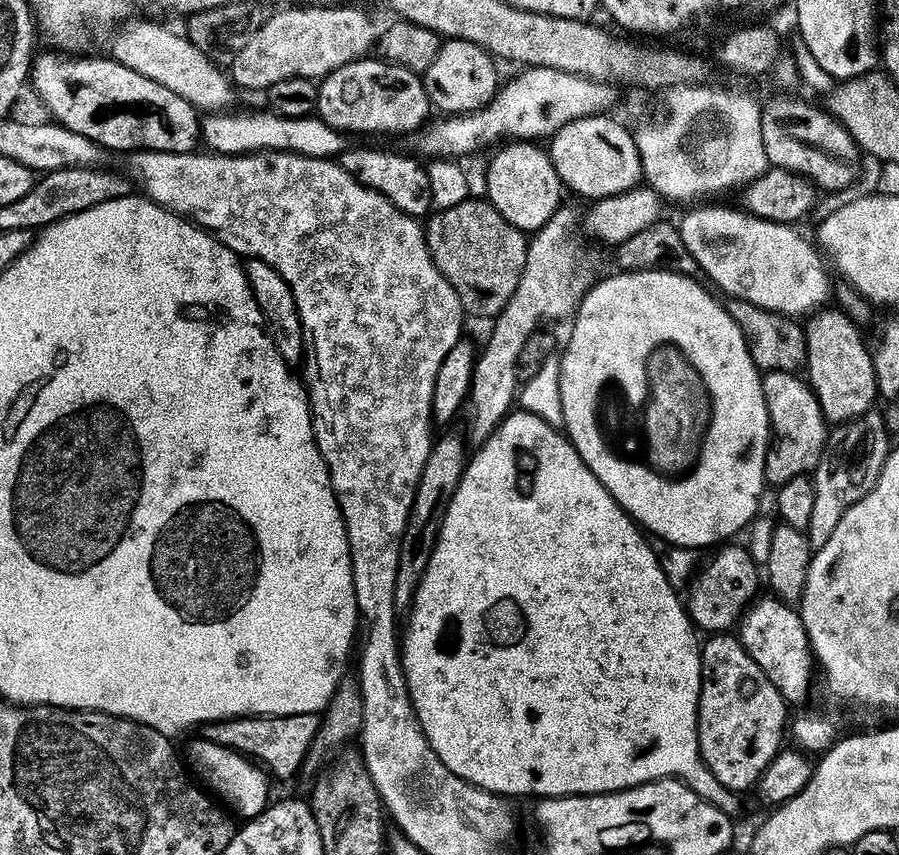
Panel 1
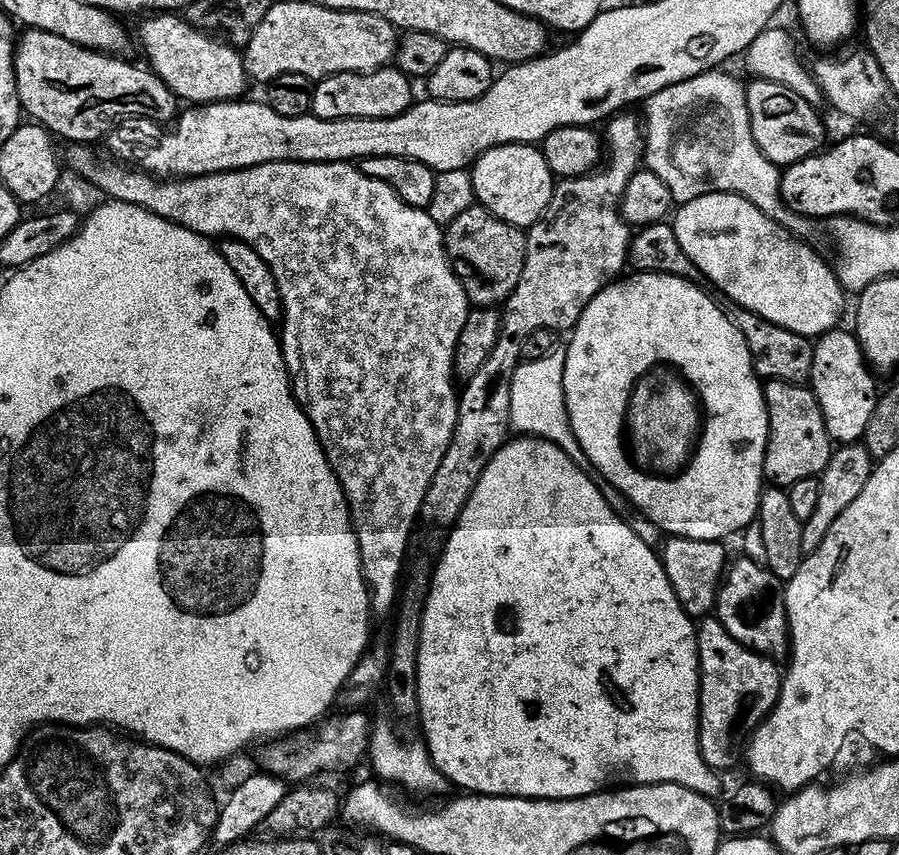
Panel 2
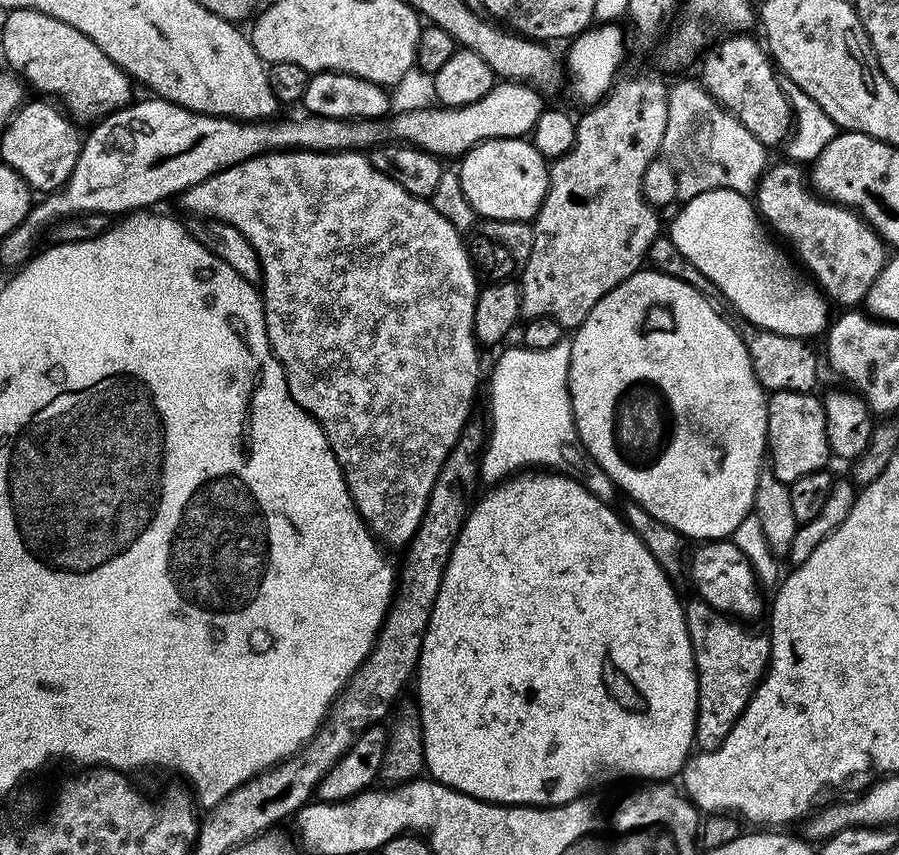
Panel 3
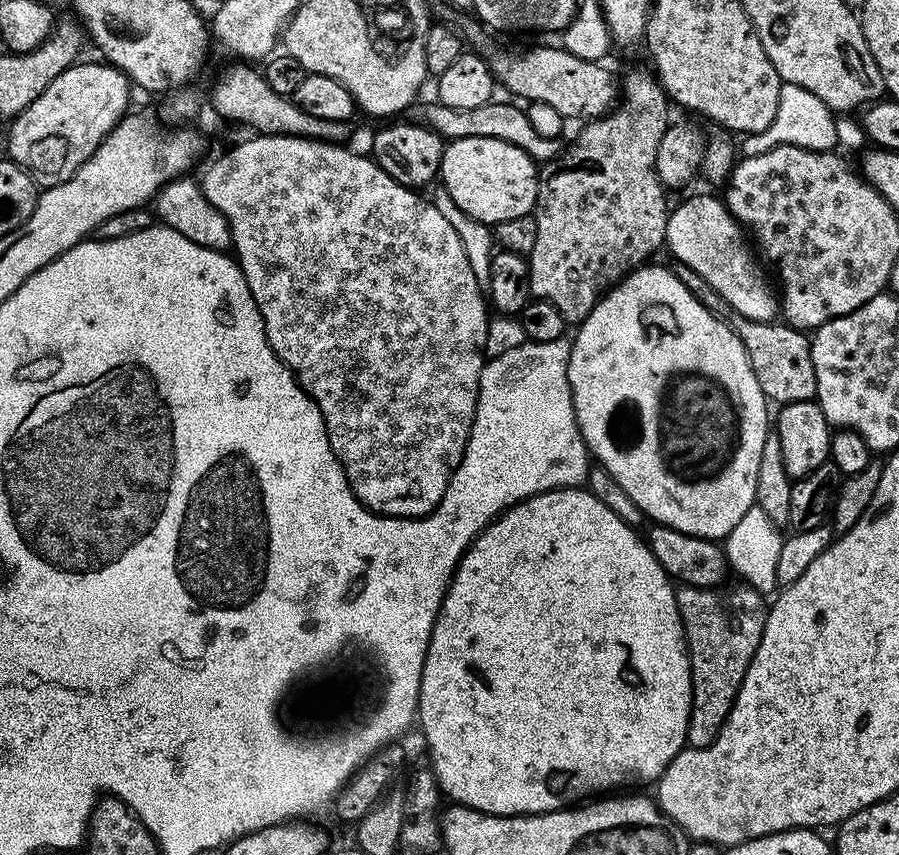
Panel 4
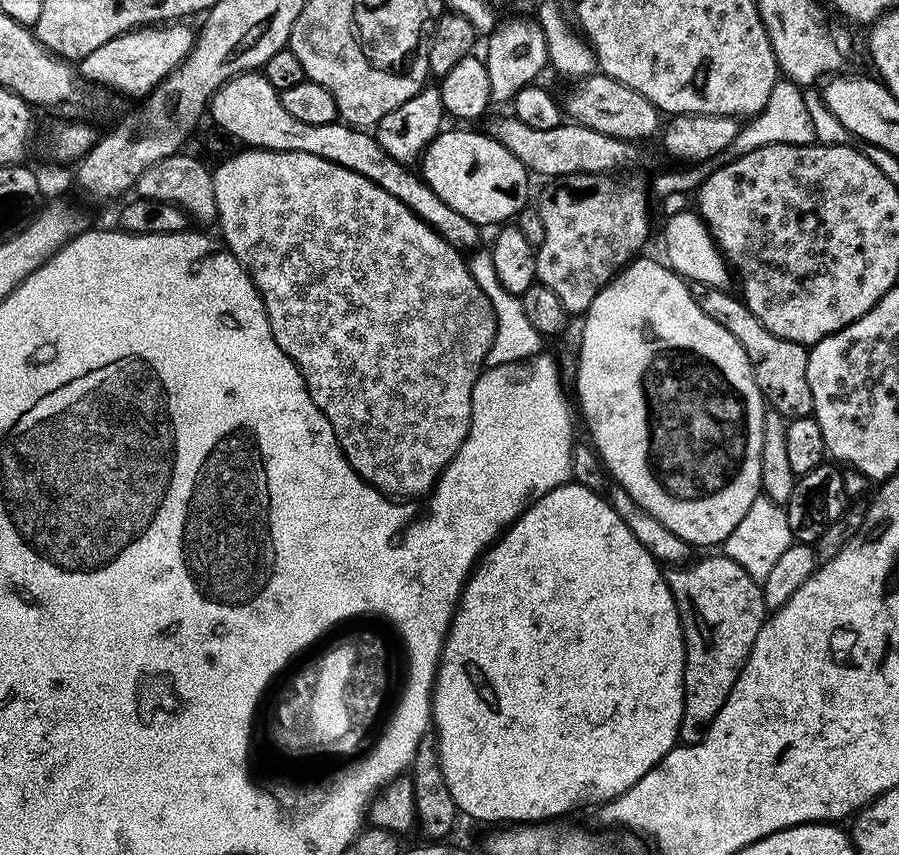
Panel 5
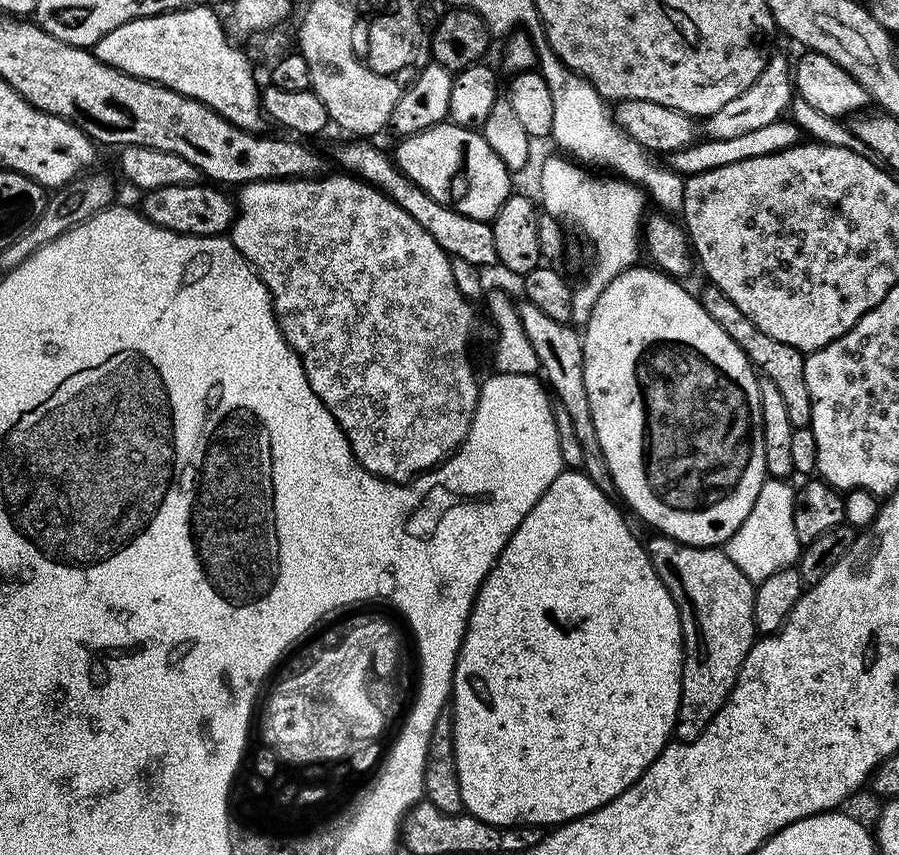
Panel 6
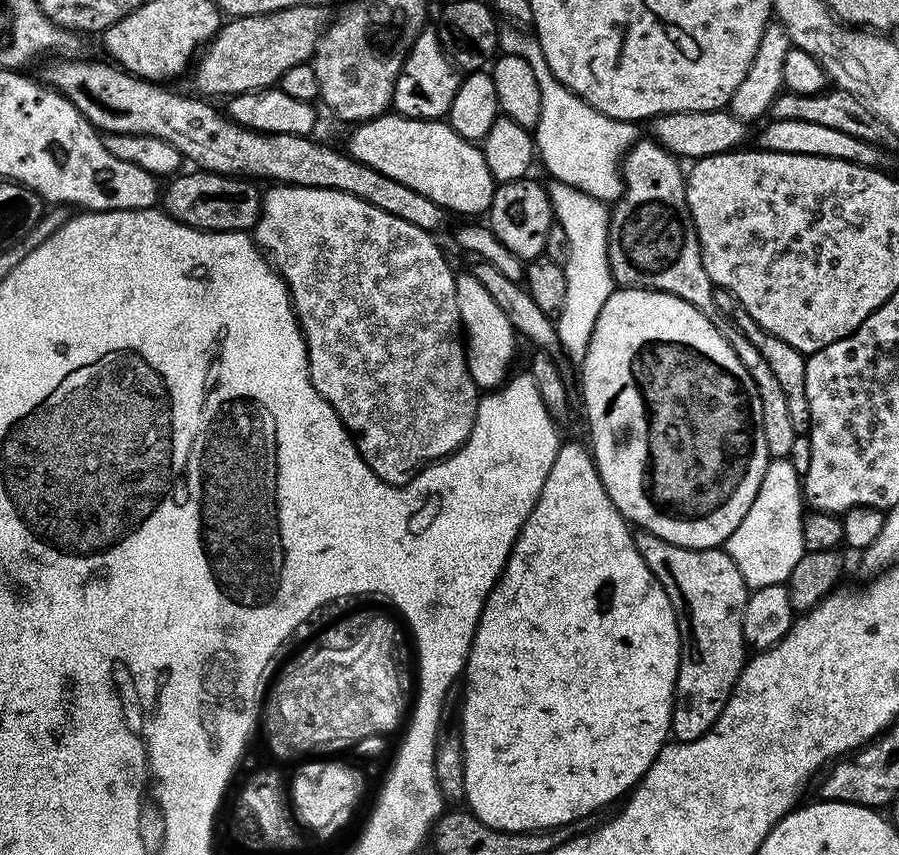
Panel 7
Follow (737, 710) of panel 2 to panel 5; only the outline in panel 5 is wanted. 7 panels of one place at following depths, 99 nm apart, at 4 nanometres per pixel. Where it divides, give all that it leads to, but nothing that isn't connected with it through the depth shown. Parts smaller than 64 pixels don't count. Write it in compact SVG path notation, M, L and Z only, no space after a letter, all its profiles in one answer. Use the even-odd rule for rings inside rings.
M723 554L694 560L669 567L666 572L672 597L680 611L680 624L684 627L684 705L680 723L680 744L697 744L707 734L718 710L722 710L726 698L730 698L730 690L734 690L734 682L738 682L738 674L754 646L754 638L758 638L758 630L766 619L761 581L750 578L750 574L746 574L746 570L738 566L738 562Z

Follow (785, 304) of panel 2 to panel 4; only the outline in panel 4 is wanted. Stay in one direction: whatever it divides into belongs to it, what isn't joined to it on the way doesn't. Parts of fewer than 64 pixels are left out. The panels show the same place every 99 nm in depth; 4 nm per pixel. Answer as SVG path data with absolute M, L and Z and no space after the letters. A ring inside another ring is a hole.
M694 196L669 213L665 245L674 254L673 259L677 263L690 266L692 270L698 271L698 274L706 278L710 286L744 317L752 321L773 321L779 311L777 295L773 287L771 290L763 272L756 264L757 257L754 254L753 257L744 244L742 234L744 235L741 225L728 212L728 208L719 197Z

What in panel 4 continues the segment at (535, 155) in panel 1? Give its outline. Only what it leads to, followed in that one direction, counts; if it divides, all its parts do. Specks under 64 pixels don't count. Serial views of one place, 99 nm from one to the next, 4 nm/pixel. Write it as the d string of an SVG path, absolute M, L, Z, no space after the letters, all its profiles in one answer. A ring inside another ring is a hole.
M458 138L445 143L438 180L470 218L495 226L527 216L535 209L541 177L537 161L531 160L518 146L510 146L510 142L502 142L498 138Z

